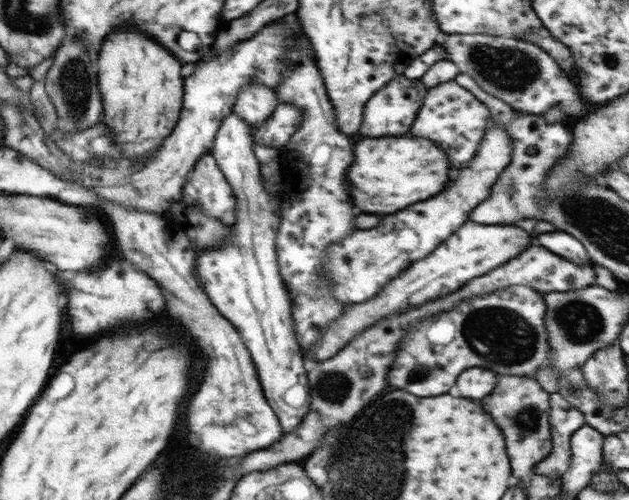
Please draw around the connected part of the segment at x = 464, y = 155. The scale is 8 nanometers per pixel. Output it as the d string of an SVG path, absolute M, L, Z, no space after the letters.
M448 81L448 83L440 83L436 87L428 89L424 105L420 107L418 119L416 119L414 127L410 129L410 133L422 135L424 138L428 137L428 139L440 143L444 152L448 154L450 171L456 177L458 171L476 157L478 146L480 146L489 124L490 110L488 110L488 106L456 81Z

